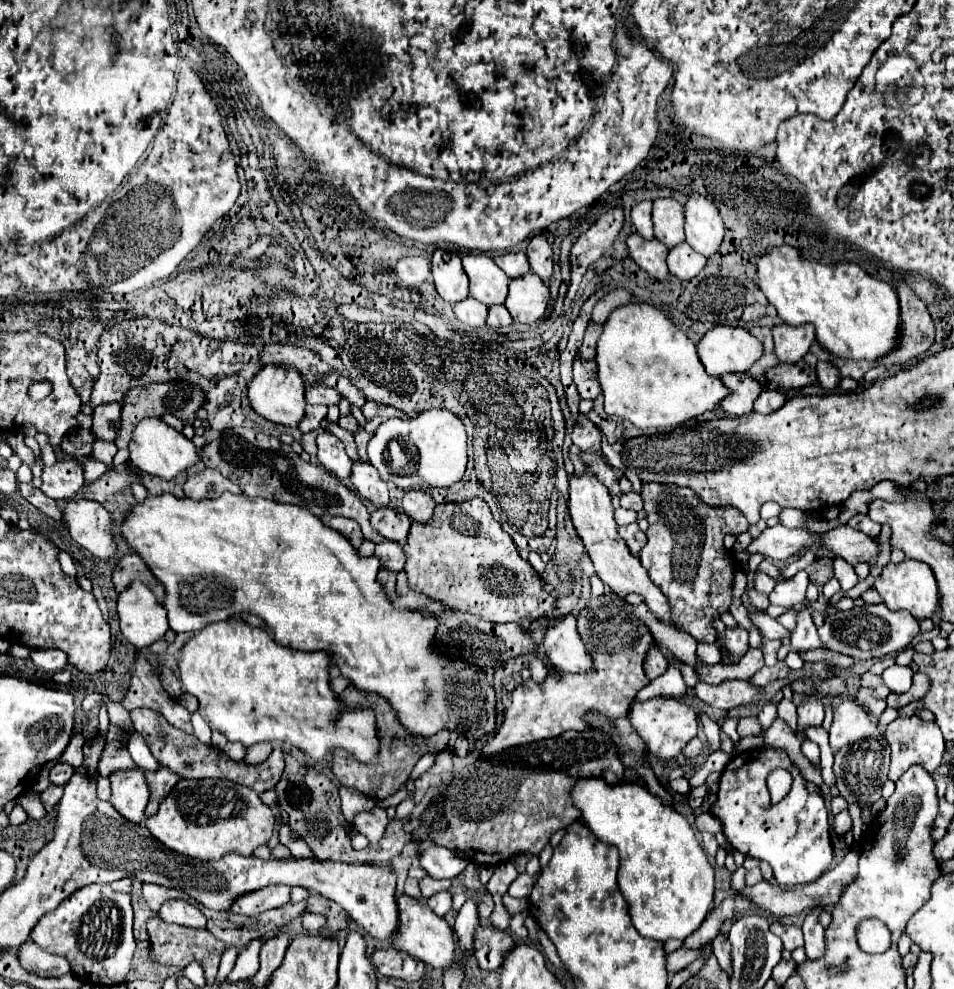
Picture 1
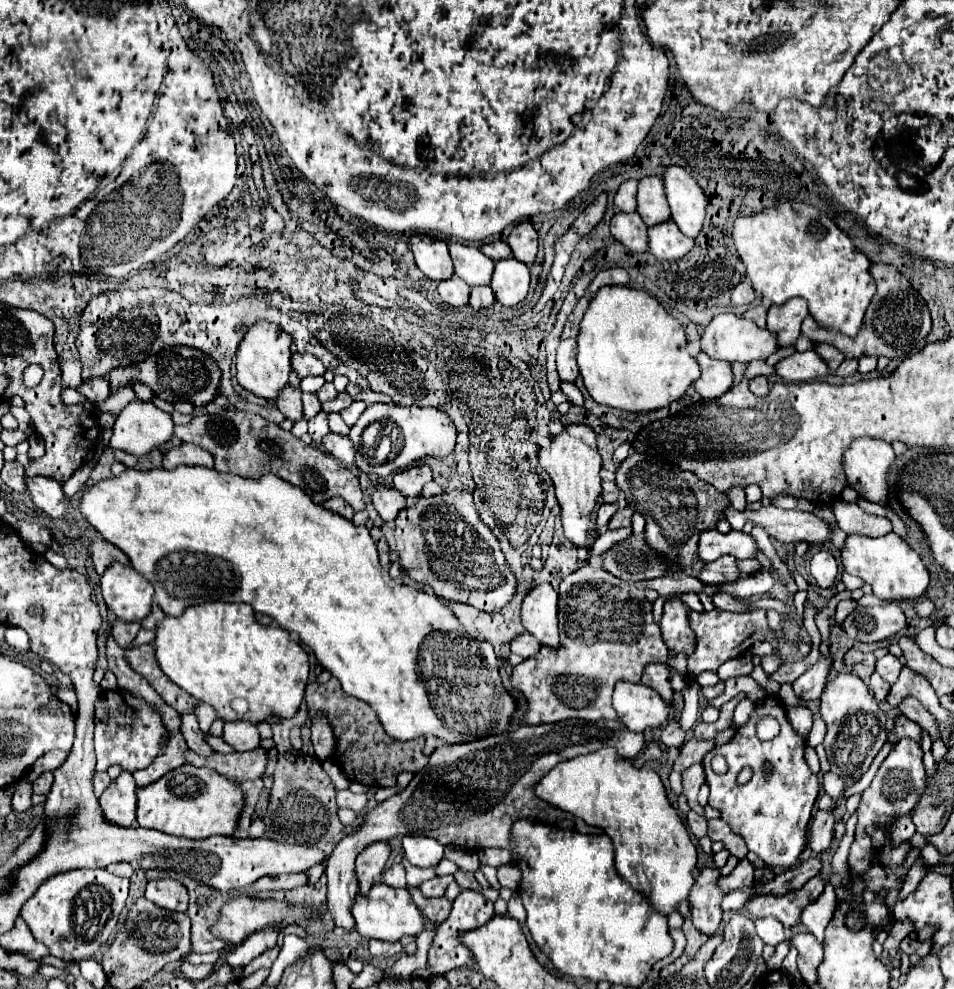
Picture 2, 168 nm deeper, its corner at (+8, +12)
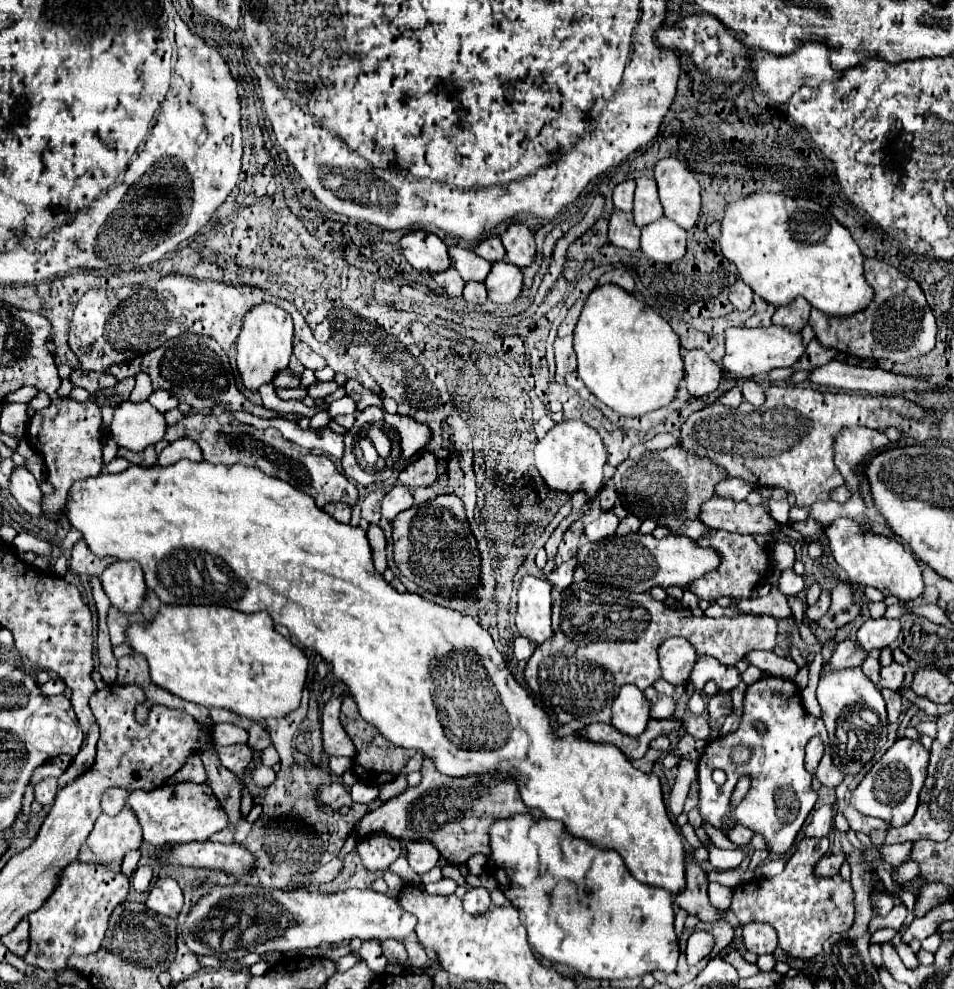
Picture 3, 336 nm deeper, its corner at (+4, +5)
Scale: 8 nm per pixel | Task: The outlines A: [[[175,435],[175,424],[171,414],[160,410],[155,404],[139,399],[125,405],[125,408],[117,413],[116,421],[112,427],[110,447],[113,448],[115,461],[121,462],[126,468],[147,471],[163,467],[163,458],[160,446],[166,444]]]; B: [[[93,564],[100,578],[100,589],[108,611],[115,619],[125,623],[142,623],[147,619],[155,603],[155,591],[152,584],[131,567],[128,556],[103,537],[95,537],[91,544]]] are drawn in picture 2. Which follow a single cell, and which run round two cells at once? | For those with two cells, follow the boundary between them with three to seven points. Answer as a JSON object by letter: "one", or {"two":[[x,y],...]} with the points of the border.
{"A":{"two":[[113,449],[123,450],[138,456],[149,454],[155,448],[157,449]]},"B":{"two":[[130,566],[115,562],[100,576]]}}

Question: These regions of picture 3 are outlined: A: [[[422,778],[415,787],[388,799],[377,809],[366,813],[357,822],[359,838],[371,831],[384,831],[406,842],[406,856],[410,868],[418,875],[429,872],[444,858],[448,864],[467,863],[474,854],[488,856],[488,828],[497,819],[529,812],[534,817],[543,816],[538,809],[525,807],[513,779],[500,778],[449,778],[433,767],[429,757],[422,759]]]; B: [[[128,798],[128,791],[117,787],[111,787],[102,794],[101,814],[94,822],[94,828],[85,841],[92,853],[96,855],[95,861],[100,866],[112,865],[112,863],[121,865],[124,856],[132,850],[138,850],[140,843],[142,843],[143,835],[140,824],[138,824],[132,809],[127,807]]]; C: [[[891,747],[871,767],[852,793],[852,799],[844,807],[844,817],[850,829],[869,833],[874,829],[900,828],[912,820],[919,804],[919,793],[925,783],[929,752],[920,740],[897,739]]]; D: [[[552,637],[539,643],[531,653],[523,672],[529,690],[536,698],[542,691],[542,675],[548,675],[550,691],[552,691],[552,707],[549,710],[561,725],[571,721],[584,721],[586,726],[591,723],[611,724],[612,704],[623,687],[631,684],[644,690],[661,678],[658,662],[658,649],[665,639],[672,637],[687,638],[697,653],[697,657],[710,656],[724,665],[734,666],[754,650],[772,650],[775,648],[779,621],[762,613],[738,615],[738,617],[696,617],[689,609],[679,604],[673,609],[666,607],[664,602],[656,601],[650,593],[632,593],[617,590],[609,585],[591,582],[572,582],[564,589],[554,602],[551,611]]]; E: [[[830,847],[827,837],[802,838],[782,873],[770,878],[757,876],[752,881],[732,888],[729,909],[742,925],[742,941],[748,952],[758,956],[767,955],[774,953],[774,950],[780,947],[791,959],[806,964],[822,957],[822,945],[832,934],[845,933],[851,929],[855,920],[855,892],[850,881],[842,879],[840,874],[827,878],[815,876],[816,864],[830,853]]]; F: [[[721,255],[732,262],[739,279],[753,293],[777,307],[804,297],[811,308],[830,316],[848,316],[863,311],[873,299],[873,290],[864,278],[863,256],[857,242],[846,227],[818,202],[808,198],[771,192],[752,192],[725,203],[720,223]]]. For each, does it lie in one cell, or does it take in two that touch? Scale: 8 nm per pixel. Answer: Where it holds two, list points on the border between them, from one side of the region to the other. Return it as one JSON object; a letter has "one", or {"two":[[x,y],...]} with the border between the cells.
{"A":{"two":[[406,843],[409,840],[421,839],[427,841],[439,852],[441,857]]},"B":{"two":[[126,806],[115,815],[101,812]]},"C":{"two":[[849,804],[868,817],[875,817],[886,822],[890,827]]},"D":"one","E":{"two":[[742,926],[754,921],[767,923],[776,935],[777,946]]},"F":"one"}

